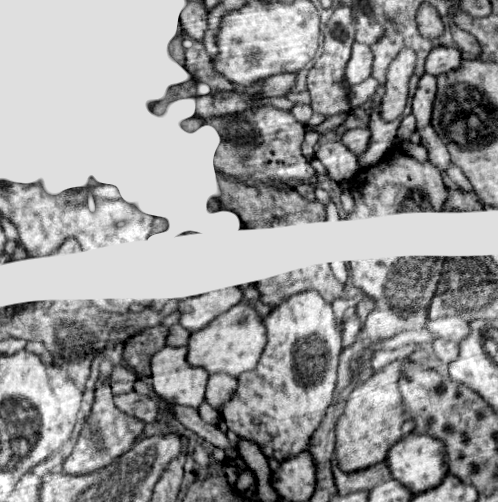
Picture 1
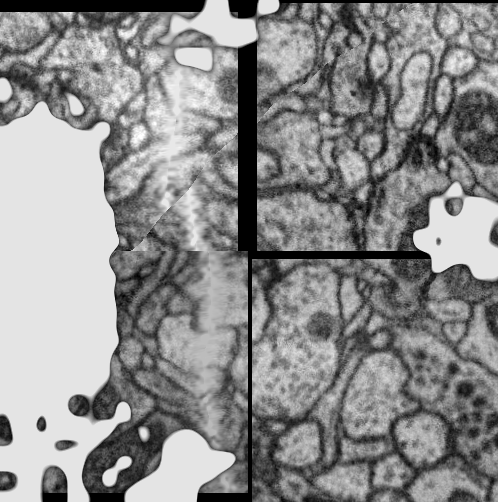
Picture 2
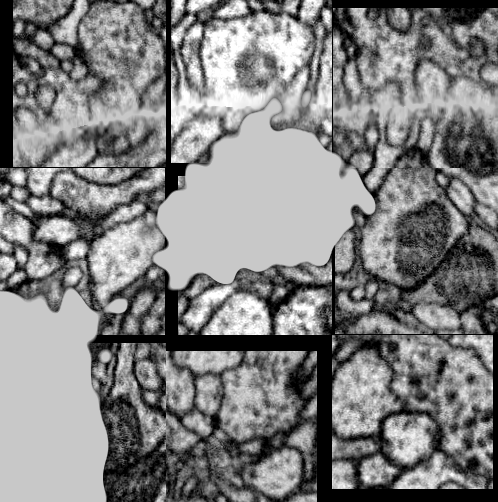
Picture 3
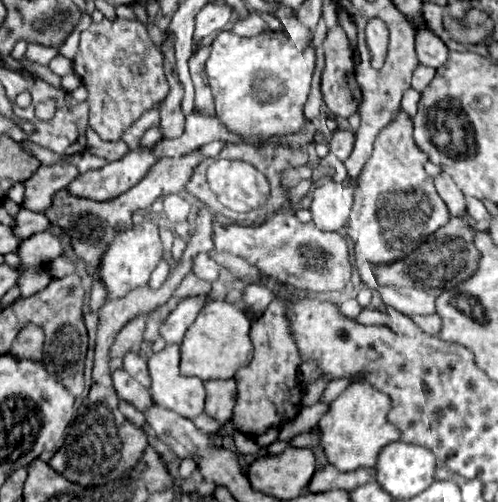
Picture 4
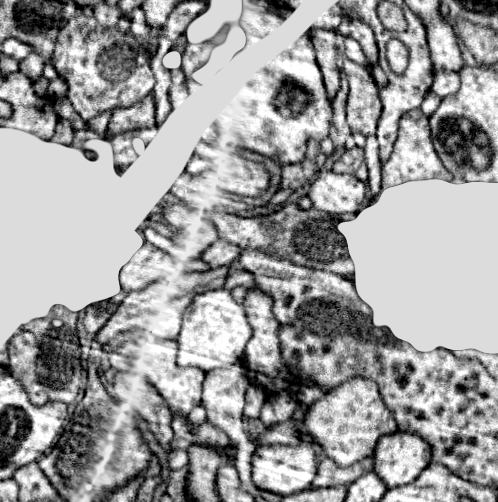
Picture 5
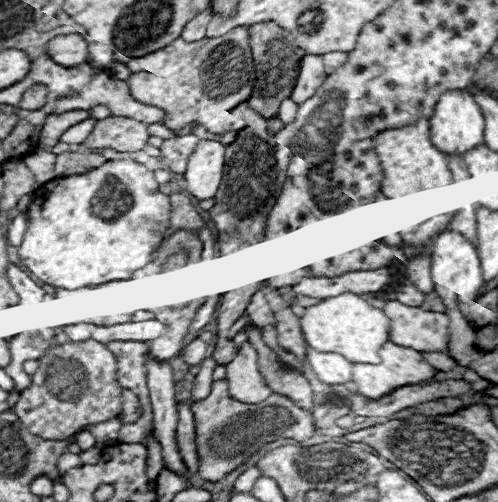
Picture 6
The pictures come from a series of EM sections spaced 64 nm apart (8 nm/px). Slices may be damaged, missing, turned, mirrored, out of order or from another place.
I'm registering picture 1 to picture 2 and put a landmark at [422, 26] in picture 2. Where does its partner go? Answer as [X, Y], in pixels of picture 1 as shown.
[403, 23]

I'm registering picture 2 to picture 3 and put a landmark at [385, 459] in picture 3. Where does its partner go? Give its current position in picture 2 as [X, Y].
[393, 463]

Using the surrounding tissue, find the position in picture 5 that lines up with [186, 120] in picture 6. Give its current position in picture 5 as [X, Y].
[382, 167]

